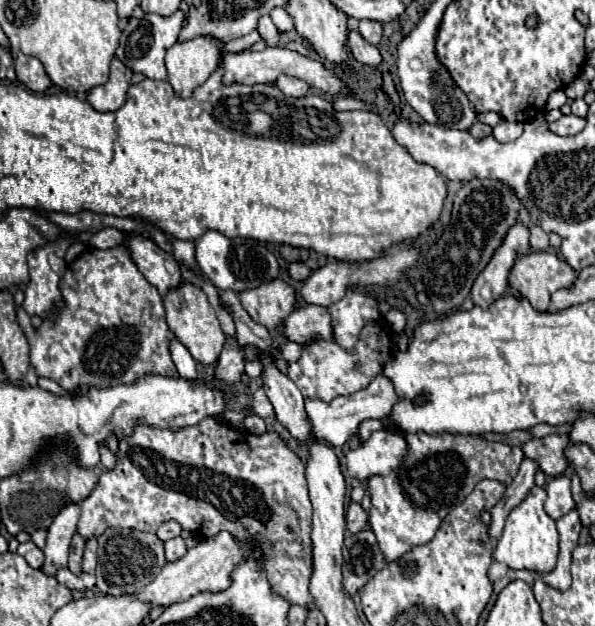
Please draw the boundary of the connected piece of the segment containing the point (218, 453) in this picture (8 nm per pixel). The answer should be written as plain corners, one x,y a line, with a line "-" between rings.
214,418
202,420
200,424
192,426
192,428
182,428
180,432
168,432
168,430
160,430
160,428
148,428
148,426
140,426
136,428
136,432
128,438
128,440
120,440
120,450
116,454
116,468
112,472
104,472
96,484
96,488
90,492
88,498
84,498
80,502
82,506
82,514
80,514
80,522
78,522
78,532
84,538
92,538
92,536
100,536
106,528
132,528
132,530
144,530
144,532
156,532
160,528
162,522
168,520
176,520
182,530
188,530
190,534
194,534
196,538
206,538
206,536
216,536
220,530
228,530
238,542
250,542
252,548
258,548
264,552
262,556
262,568
266,570
268,582
272,586
272,592
286,598
290,604
298,604
304,608
312,608
314,606
314,598
308,590
310,584
310,576
312,576
312,504
308,500
308,490
306,490
306,480
304,480
304,462
288,448
288,444
276,434
276,432
264,432
264,434
252,434
246,430
238,430
226,422
218,422

